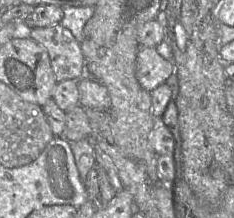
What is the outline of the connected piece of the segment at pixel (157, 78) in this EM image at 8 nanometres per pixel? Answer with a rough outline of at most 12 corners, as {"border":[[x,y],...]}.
{"border":[[140,45],[136,78],[147,92],[165,84],[173,61]]}

